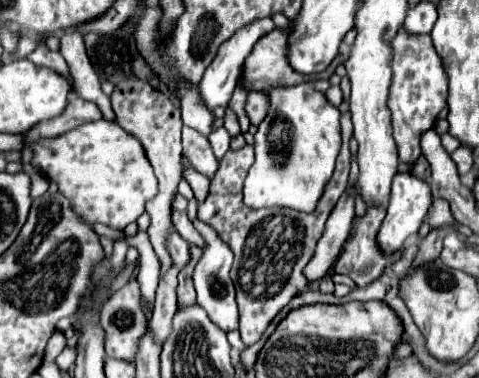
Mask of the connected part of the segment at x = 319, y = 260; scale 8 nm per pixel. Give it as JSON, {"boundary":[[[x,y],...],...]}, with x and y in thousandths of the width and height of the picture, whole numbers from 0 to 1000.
{"boundary":[[[727,492],[727,508],[714,513],[714,524],[706,529],[701,550],[693,556],[693,566],[681,587],[681,608],[676,608],[672,630],[664,635],[651,688],[630,714],[630,725],[643,746],[656,746],[656,741],[668,741],[672,730],[681,730],[681,720],[706,688],[714,651],[727,630],[735,577],[739,577],[739,497]]]}

